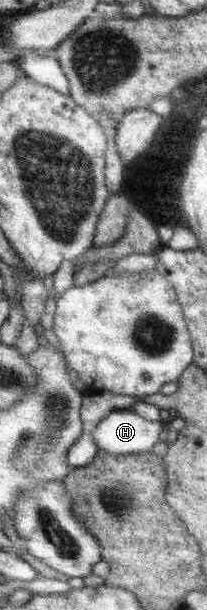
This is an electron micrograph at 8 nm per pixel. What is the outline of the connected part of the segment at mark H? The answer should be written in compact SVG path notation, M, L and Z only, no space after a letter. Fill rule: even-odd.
M124 409L110 413L92 433L101 451L136 454L151 452L162 442L161 435L167 429L167 421L150 420L134 409Z

